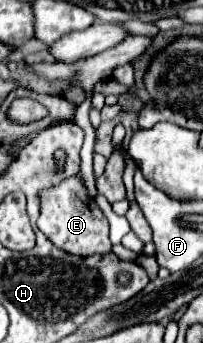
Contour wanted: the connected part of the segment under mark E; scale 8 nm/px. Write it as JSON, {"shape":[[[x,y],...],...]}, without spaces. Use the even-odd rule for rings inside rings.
{"shape":[[[69,177],[61,181],[57,187],[45,189],[39,193],[41,201],[41,215],[37,221],[37,227],[63,251],[69,251],[71,255],[95,255],[95,253],[109,253],[111,241],[109,241],[109,221],[99,209],[93,195],[89,195],[83,179]]]}

